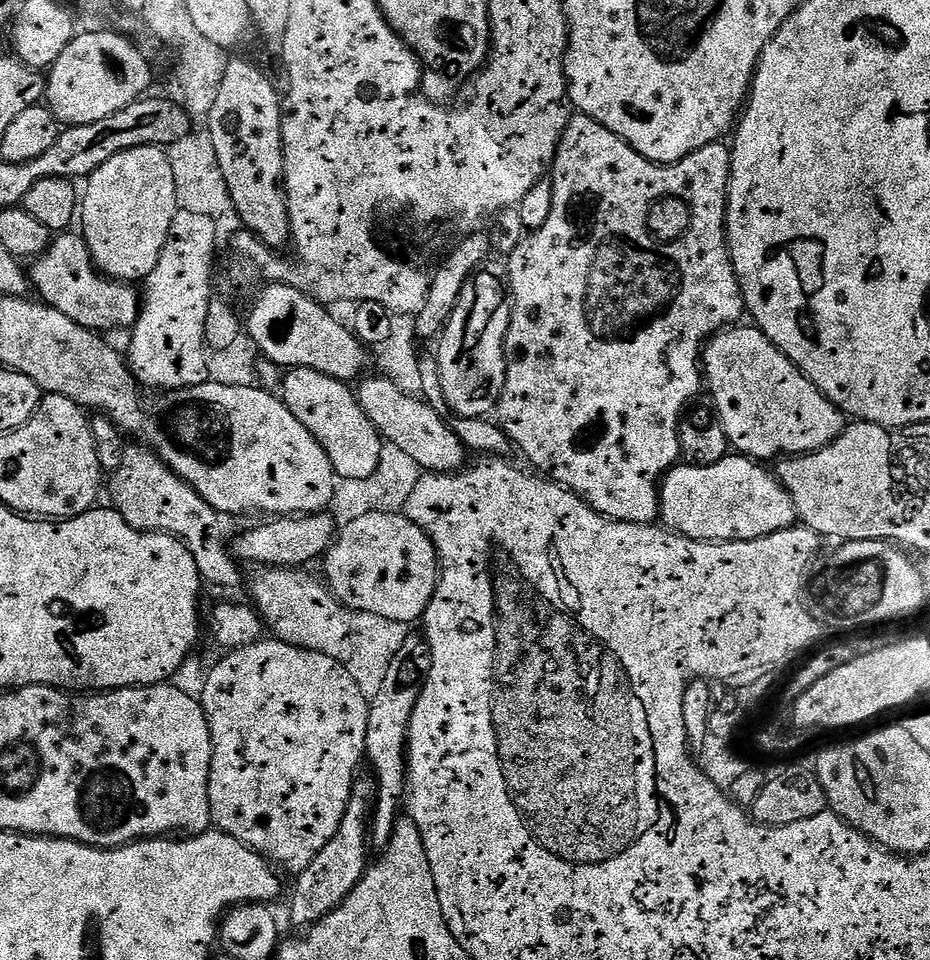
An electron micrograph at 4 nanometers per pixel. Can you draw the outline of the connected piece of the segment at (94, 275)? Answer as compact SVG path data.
M79 231L59 233L48 249L35 257L31 264L30 284L34 292L36 288L35 295L58 310L58 314L66 314L70 322L78 322L78 326L90 328L97 334L108 334L111 328L131 329L139 318L141 293L131 283L104 275L96 267L87 242Z

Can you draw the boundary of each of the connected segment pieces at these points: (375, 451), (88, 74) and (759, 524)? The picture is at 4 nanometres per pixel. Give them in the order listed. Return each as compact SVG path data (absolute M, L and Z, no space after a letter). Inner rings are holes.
M293 368L283 377L283 388L284 405L298 422L302 422L302 426L306 426L306 430L310 430L310 434L314 434L322 450L326 450L326 458L330 458L339 479L365 480L376 474L386 441L374 422L366 418L360 399L345 381L330 378L318 370Z
M111 30L82 34L70 41L46 72L46 106L61 125L102 122L151 89L152 64L136 44L135 39Z
M730 454L722 462L714 462L714 466L702 466L701 468L693 464L677 463L675 468L671 468L671 470L664 475L664 479L660 485L659 519L662 521L663 527L675 532L678 536L689 536L691 540L710 540L713 542L723 542L726 540L757 540L763 536L774 534L778 530L786 530L787 528L793 527L798 520L794 502L790 498L790 494L787 490L780 485L775 475L773 475L769 469L767 472L764 468L767 467L765 467L763 463L739 454Z

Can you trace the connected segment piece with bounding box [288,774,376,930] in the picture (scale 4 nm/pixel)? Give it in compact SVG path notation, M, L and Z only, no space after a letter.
M361 775L353 783L352 798L346 806L346 814L342 814L342 822L338 826L338 834L318 850L318 858L306 866L306 870L295 875L296 885L292 888L292 901L288 904L288 916L296 930L307 930L317 924L326 914L333 912L358 886L370 863L370 821L376 798L376 782L371 775Z

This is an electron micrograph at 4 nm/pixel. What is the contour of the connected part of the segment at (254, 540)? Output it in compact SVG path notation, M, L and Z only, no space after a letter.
M327 511L313 512L303 516L281 516L269 519L268 524L260 524L249 532L241 534L237 540L233 539L230 544L230 551L241 565L264 564L265 569L269 568L295 568L303 569L304 564L311 560L319 561L324 553L328 551L333 540L336 539L338 524Z

